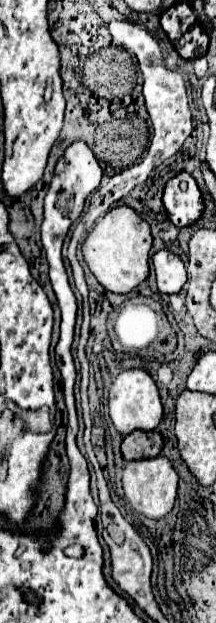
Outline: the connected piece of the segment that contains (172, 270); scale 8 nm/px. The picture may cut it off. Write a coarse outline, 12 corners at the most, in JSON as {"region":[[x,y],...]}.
{"region":[[171,249],[153,255],[161,293],[179,293],[187,271]]}

